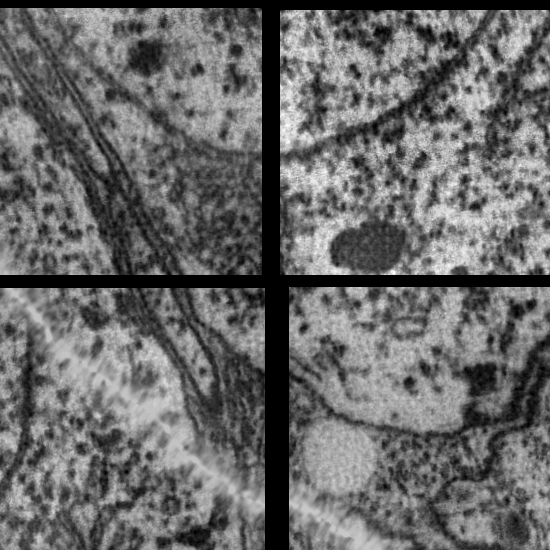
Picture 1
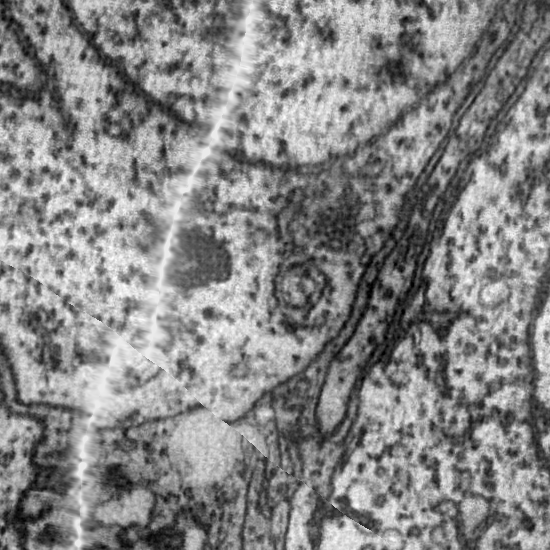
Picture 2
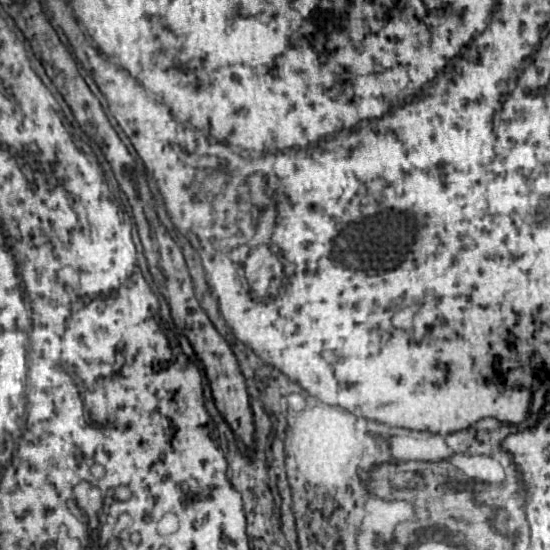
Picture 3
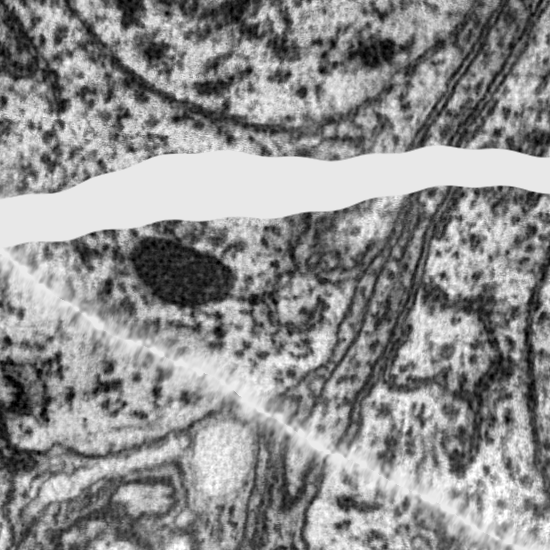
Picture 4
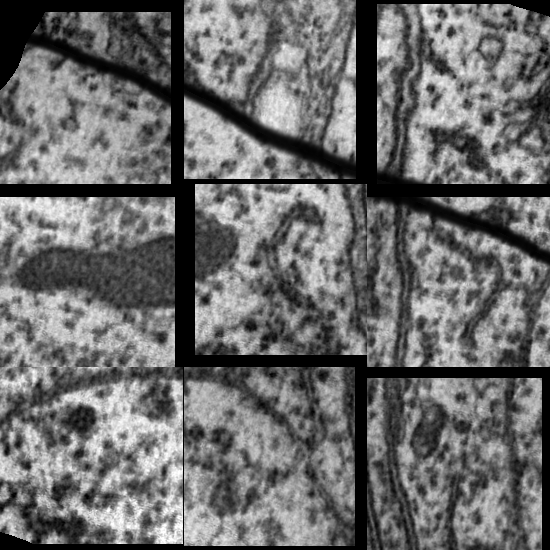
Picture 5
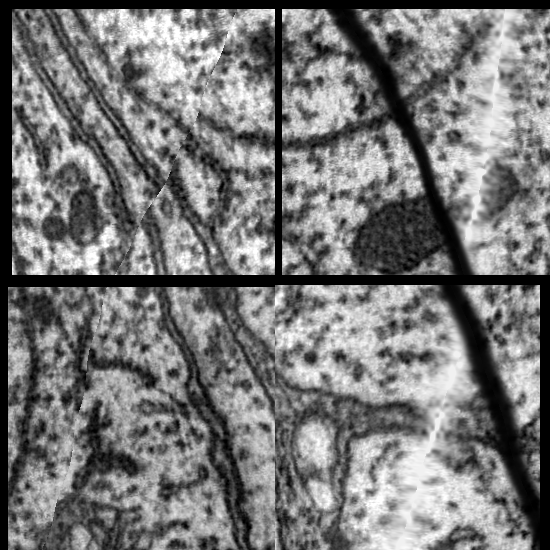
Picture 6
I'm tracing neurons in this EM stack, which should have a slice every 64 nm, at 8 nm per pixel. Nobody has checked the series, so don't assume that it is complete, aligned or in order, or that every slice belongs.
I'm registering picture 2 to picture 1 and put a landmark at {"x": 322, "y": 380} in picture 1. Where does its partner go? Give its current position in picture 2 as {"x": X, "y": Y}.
{"x": 245, "y": 389}

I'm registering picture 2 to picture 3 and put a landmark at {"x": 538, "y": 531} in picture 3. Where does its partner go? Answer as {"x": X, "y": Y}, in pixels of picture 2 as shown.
{"x": 0, "y": 516}

